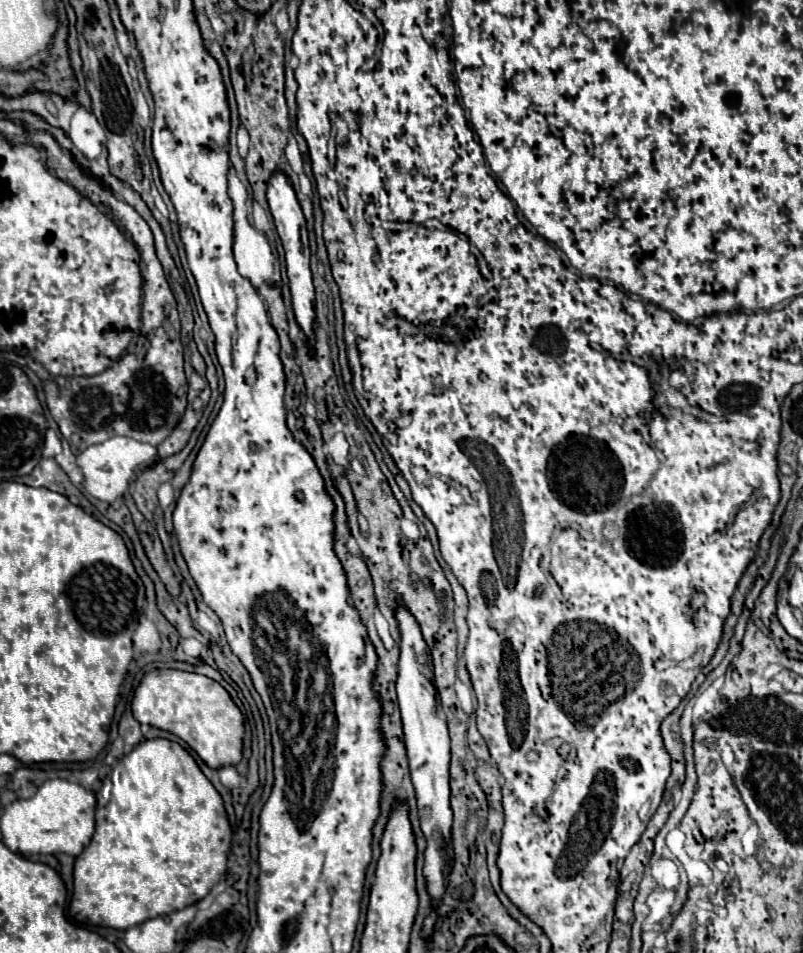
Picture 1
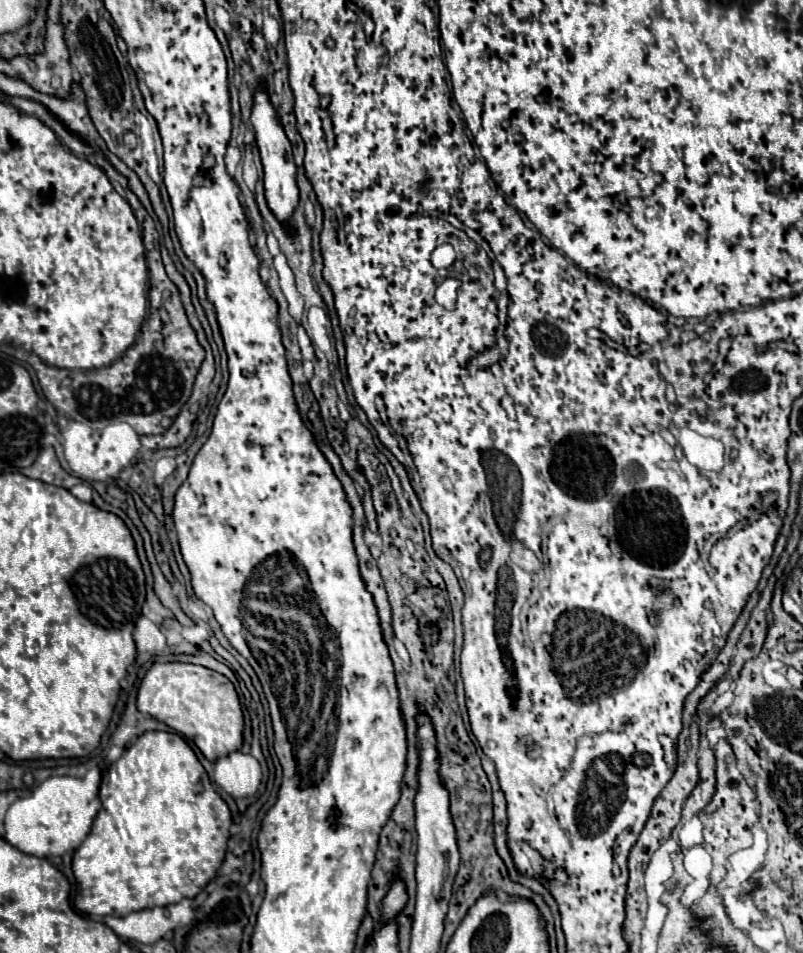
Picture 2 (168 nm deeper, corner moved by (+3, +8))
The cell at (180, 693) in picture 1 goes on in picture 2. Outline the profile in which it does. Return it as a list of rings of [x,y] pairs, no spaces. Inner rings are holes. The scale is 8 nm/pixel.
[[[154,663],[138,687],[138,711],[166,723],[194,741],[208,761],[226,757],[242,747],[244,717],[234,685],[220,673],[190,663]]]

